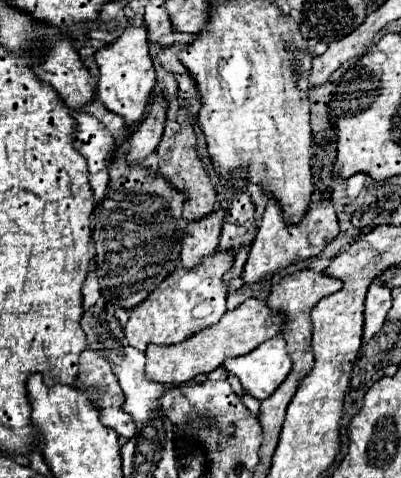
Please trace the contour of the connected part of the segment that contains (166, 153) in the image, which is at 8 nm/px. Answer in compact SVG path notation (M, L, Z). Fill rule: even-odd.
M172 100L170 108L168 108L168 118L166 118L166 130L162 136L162 142L158 146L158 156L160 156L160 174L180 192L186 194L186 202L184 202L184 212L182 218L192 222L192 220L200 220L206 218L208 214L212 214L214 210L218 210L218 198L216 192L212 188L212 182L198 158L196 152L196 136L194 136L194 128L192 122L196 120L200 110L200 102L184 102L184 100Z

